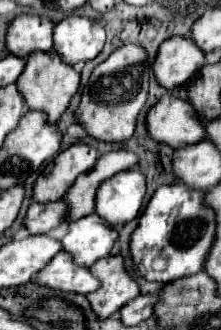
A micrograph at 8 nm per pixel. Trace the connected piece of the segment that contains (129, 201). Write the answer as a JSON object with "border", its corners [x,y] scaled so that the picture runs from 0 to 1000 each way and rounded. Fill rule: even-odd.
{"border":[[[606,509],[534,521],[443,570],[434,648],[507,685],[570,679],[633,648],[661,588],[661,533]]]}

